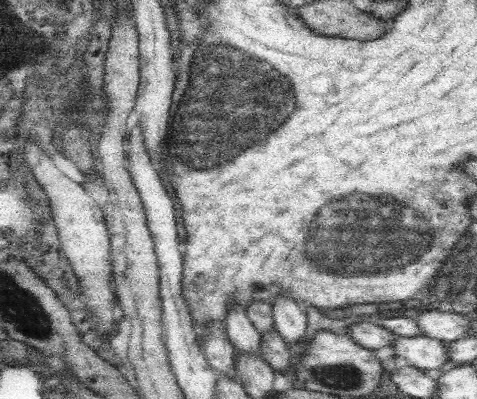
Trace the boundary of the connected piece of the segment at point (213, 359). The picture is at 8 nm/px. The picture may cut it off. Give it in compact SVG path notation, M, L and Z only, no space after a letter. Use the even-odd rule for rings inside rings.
M214 321L206 325L208 329L202 335L200 347L207 365L211 366L218 374L234 377L234 363L236 349L231 345L224 332L224 323Z

